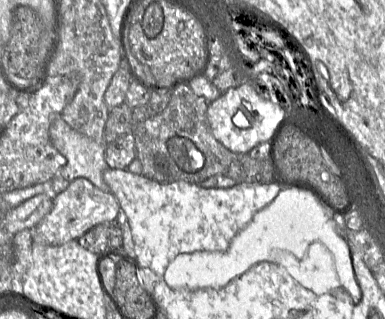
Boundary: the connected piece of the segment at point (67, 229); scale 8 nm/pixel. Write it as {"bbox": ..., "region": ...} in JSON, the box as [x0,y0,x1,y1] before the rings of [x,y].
{"bbox":[33,177,122,245],"region":[[[79,177],[72,180],[67,189],[59,194],[53,194],[51,211],[33,228],[34,243],[58,245],[71,240],[77,240],[87,231],[99,224],[117,222],[122,217],[122,211],[115,196],[93,185],[88,179]]]}

